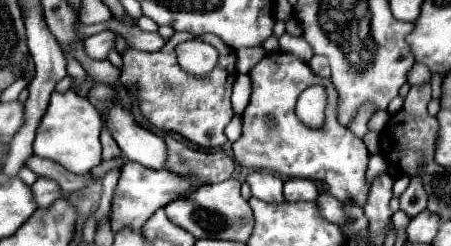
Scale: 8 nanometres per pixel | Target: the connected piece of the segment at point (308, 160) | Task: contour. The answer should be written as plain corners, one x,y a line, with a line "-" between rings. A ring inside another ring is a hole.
268,53
252,73
252,97
242,113
242,137
232,145
236,161
246,169
262,169
282,177
304,177
312,181
326,181
328,191
342,203
358,203
364,207
370,185
366,181
368,151
362,139
358,139
350,129
338,125
336,121
336,89
330,79
322,79
312,73
312,69
288,53
-
322,85
328,93
326,121
320,129
304,125
296,113
294,105
298,95
310,87

